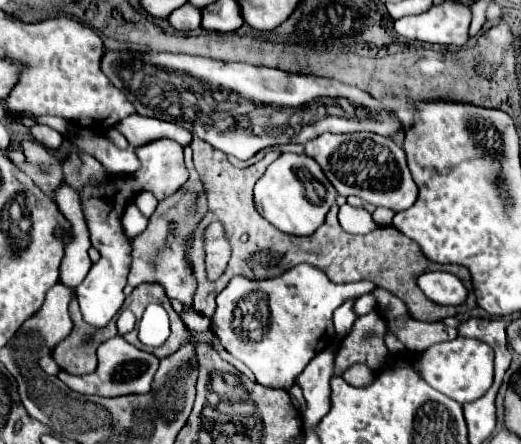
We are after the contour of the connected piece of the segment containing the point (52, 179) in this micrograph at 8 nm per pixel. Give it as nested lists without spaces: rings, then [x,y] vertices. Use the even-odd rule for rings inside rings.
[[[34,140],[22,142],[22,152],[28,158],[22,170],[34,180],[34,184],[40,186],[46,196],[54,200],[54,188],[64,178],[58,158],[54,158],[44,146],[38,146]]]

